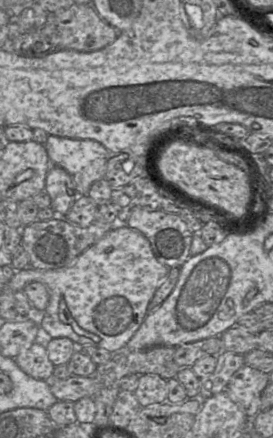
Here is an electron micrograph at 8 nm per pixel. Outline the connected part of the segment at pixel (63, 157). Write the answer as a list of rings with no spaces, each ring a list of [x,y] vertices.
[[[49,135],[44,146],[51,166],[58,166],[74,176],[79,195],[87,195],[92,184],[104,178],[108,160],[113,156],[94,140]]]

